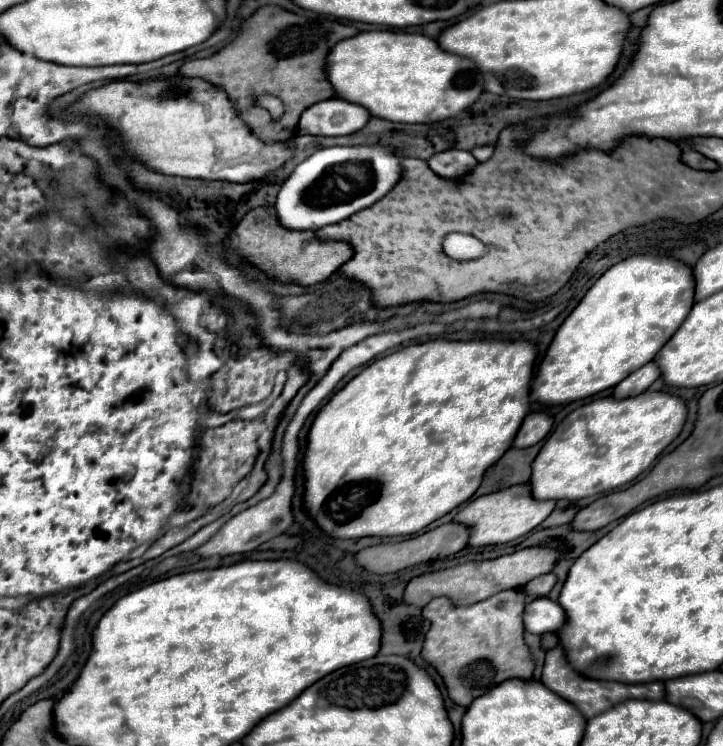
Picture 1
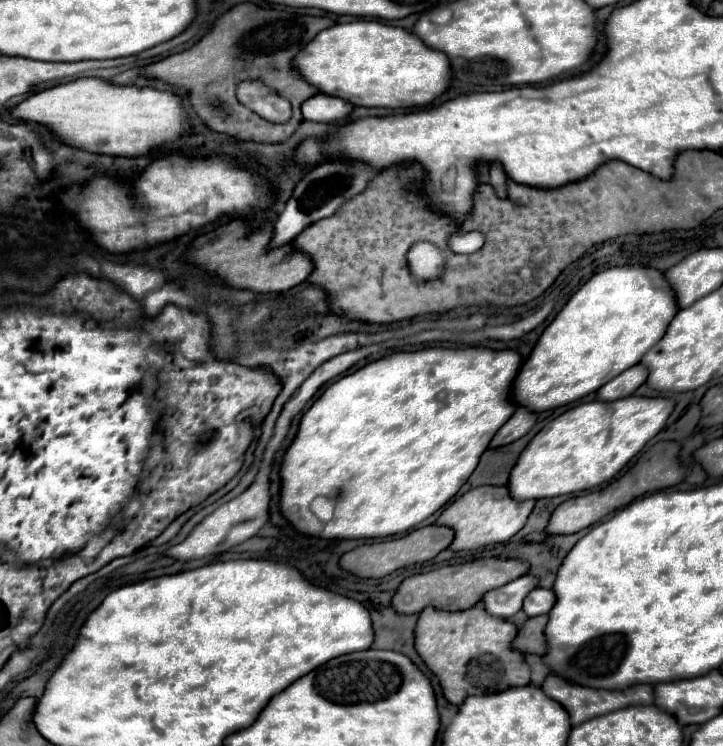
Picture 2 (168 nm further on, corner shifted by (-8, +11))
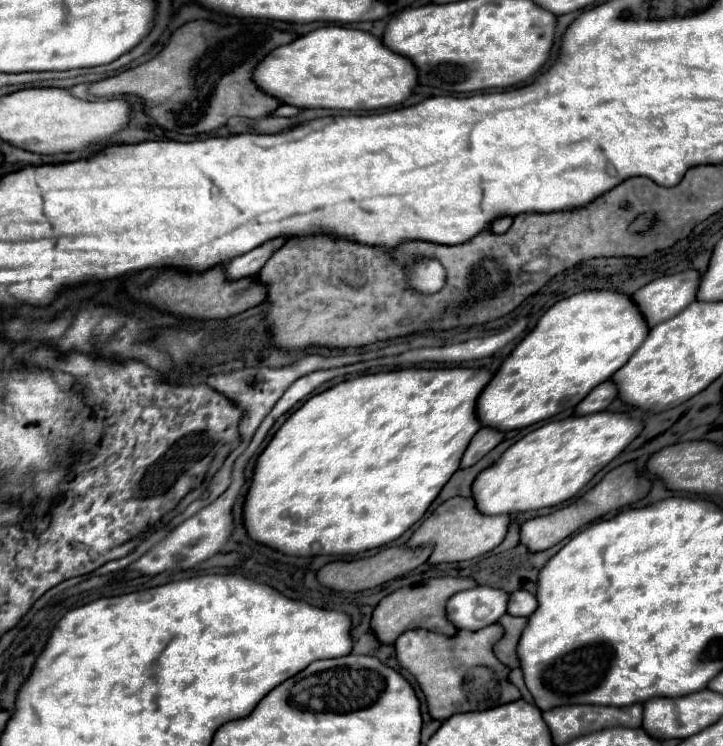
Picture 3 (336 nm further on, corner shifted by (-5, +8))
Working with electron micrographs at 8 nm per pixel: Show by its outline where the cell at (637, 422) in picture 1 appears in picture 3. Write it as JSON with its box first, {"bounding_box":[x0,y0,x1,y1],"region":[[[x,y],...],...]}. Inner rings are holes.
{"bounding_box":[471,411,641,515],"region":[[[607,411],[549,421],[513,443],[491,467],[475,477],[471,491],[477,511],[483,515],[509,515],[557,507],[575,497],[599,469],[613,461],[641,433],[641,429],[641,421],[625,413]]]}

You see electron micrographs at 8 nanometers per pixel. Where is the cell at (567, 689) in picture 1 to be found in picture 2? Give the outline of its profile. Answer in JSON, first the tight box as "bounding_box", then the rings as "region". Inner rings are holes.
{"bounding_box":[542,672,654,726],"region":[[[550,672],[542,684],[542,690],[558,700],[568,712],[570,712],[570,718],[572,718],[572,726],[578,726],[582,724],[584,720],[590,720],[590,718],[596,718],[600,714],[606,714],[606,712],[614,712],[618,708],[626,708],[626,706],[632,706],[632,704],[652,704],[654,702],[654,686],[652,684],[634,684],[634,686],[628,686],[624,690],[604,690],[604,688],[584,688],[580,684],[572,684],[560,676],[556,676],[554,672]]]}

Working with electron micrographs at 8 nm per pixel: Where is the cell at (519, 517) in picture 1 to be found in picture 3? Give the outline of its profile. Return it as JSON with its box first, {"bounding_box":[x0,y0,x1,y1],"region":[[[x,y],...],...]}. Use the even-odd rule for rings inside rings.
{"bounding_box":[407,497,509,563],"region":[[[453,497],[445,503],[441,503],[431,517],[427,517],[419,529],[411,535],[407,541],[407,547],[421,547],[421,545],[433,545],[433,553],[427,559],[427,563],[459,563],[473,557],[479,557],[491,549],[495,549],[503,537],[507,535],[509,517],[507,515],[481,515],[475,509],[475,503],[471,497]]]}

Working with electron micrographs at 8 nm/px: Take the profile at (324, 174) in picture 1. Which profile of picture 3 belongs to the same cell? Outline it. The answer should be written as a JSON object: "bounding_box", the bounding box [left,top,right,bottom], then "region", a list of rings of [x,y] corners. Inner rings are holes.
{"bounding_box":[225,239,285,279],"region":[[[273,239],[245,255],[235,257],[233,261],[229,261],[225,265],[225,275],[229,275],[229,279],[241,279],[241,275],[257,275],[257,271],[265,265],[265,261],[271,257],[273,251],[277,251],[277,247],[281,247],[285,243],[285,239]]]}

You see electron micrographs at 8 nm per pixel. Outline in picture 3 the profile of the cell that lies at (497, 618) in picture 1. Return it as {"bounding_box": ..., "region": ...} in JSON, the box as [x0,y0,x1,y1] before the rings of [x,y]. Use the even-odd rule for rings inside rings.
{"bounding_box":[395,623,521,721],"region":[[[493,623],[479,631],[459,631],[455,637],[445,637],[427,629],[411,629],[395,641],[397,663],[419,683],[433,719],[445,721],[457,713],[485,711],[521,697],[519,689],[507,681],[509,667],[493,655],[493,645],[501,635],[503,629]]]}

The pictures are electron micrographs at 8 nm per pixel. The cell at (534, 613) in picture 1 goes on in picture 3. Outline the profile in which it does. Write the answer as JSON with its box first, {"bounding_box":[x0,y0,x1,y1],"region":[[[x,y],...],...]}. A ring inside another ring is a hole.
{"bounding_box":[509,591,537,617],"region":[[[513,591],[509,595],[509,615],[517,617],[529,617],[537,609],[537,599],[529,591]]]}

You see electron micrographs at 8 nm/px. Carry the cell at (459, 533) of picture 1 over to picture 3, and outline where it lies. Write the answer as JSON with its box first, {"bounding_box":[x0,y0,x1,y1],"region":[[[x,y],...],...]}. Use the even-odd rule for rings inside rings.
{"bounding_box":[317,545,431,593],"region":[[[431,545],[425,547],[417,547],[417,549],[407,549],[407,547],[389,547],[379,551],[373,557],[361,557],[361,559],[353,559],[353,561],[333,561],[327,563],[325,567],[321,567],[317,571],[317,581],[333,591],[349,591],[349,593],[357,593],[357,591],[365,591],[365,589],[373,589],[377,585],[383,585],[391,579],[397,579],[405,573],[409,573],[411,569],[419,567],[421,563],[425,563],[431,555]]]}

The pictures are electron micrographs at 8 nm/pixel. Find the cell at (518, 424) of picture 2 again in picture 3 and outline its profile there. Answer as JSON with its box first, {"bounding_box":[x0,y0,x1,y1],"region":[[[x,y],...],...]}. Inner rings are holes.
{"bounding_box":[459,427,503,469],"region":[[[481,427],[473,435],[471,443],[467,445],[467,449],[465,449],[463,457],[461,457],[459,467],[465,469],[465,467],[475,465],[483,455],[487,455],[495,445],[499,445],[501,439],[503,439],[503,433],[501,431],[495,431],[495,429],[489,429],[489,427]]]}

